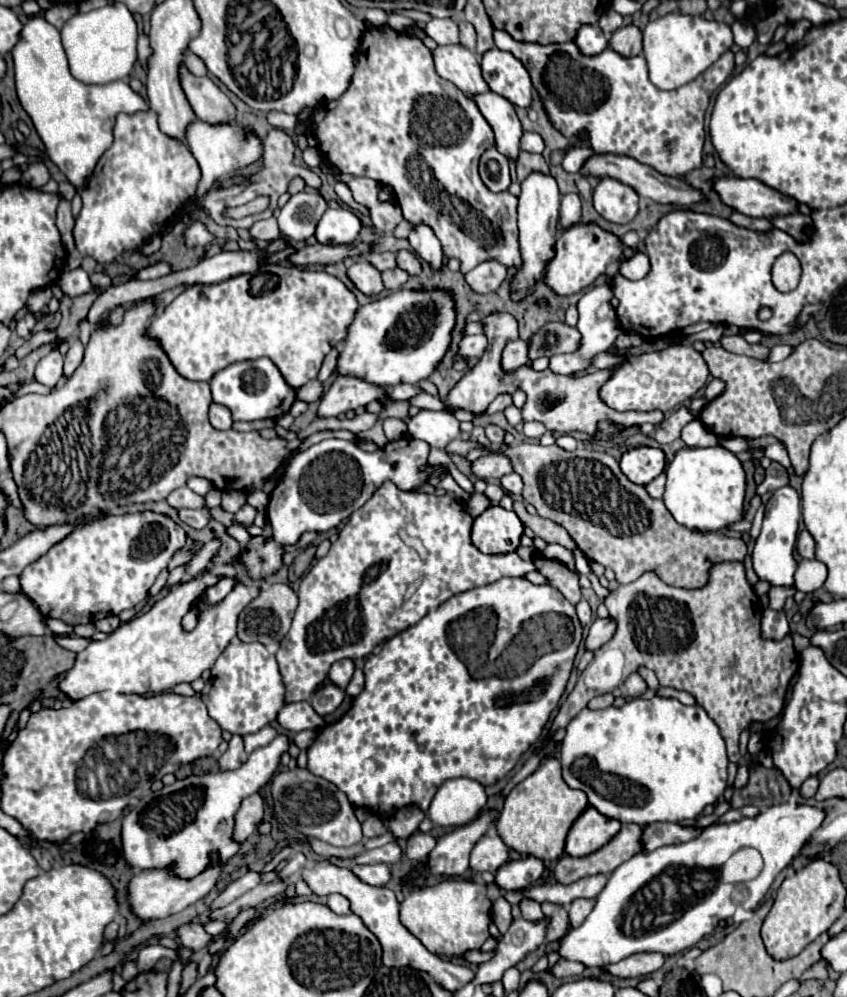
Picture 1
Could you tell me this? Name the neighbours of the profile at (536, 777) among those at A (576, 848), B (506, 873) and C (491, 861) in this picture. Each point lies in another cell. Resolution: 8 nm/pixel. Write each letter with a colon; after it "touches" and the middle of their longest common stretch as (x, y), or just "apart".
A: touches (571, 826)
B: touches (538, 858)
C: touches (501, 839)

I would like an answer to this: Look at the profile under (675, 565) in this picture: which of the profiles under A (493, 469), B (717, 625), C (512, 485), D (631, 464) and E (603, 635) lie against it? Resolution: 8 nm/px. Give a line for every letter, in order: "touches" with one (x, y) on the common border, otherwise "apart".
A: touches (508, 459)
B: touches (677, 586)
C: touches (521, 481)
D: touches (627, 477)
E: apart

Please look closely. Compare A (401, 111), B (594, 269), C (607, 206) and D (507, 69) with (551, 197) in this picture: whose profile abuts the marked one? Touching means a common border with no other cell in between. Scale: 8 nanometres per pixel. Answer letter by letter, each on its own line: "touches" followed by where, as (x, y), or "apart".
A: touches (518, 234)
B: touches (552, 257)
C: apart
D: apart

